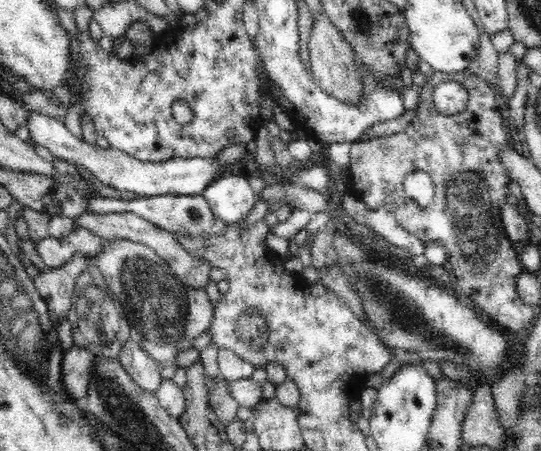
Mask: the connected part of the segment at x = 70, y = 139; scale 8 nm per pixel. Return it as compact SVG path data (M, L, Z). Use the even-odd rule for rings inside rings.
M32 112L27 120L30 141L41 145L53 156L53 159L69 163L71 170L75 167L87 170L99 182L118 191L133 192L141 197L158 195L199 195L215 180L223 176L225 168L219 165L217 158L170 159L163 162L140 162L129 154L115 148L100 148L87 144L83 139L74 136L65 127L65 123L41 113Z

